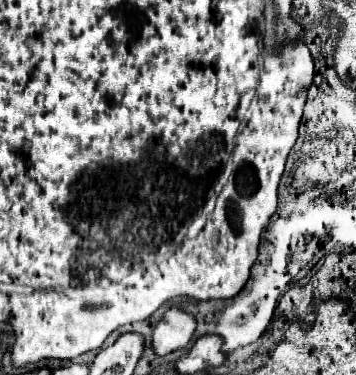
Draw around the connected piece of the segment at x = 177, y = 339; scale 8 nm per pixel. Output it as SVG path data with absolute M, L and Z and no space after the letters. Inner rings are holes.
M170 308L164 318L156 324L152 334L152 346L156 354L164 356L172 350L186 348L192 342L192 336L196 332L196 318L180 308Z

